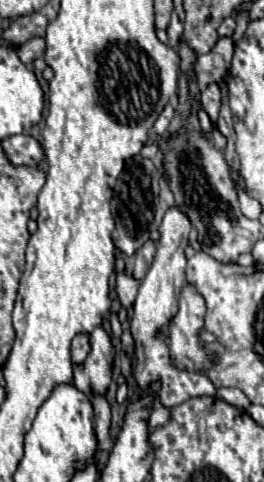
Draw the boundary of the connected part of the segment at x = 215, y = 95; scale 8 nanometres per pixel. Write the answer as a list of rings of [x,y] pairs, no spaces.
[[[211,83],[201,93],[201,103],[203,103],[203,109],[209,113],[211,121],[215,123],[217,121],[217,115],[219,115],[219,107],[221,107],[221,93],[219,93],[219,85],[217,83]]]

